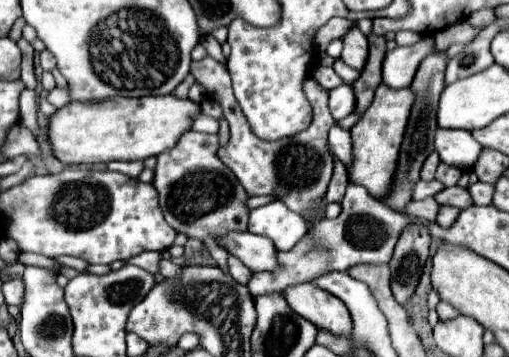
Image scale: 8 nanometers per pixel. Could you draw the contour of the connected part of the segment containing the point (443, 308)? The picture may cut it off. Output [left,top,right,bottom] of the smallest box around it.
[437,302,459,320]

